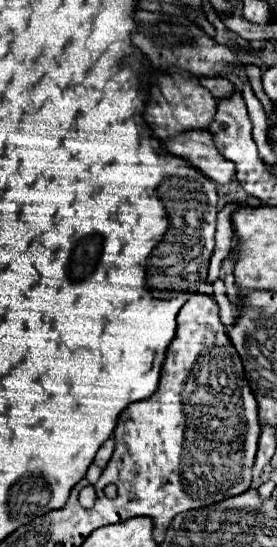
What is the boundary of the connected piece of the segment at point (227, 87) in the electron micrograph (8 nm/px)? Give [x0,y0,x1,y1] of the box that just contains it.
[199,77,237,101]

